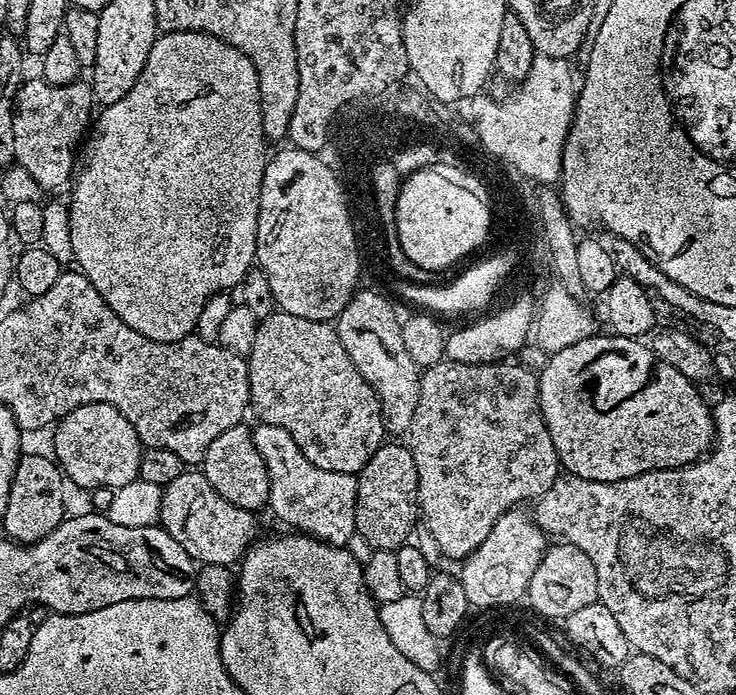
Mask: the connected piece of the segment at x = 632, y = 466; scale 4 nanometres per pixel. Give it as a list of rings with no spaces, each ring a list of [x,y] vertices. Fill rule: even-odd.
[[[593,334],[582,341],[566,346],[565,349],[551,353],[547,357],[544,367],[539,369],[540,409],[542,418],[546,422],[546,430],[550,430],[550,438],[554,441],[554,450],[558,450],[561,469],[567,475],[577,476],[583,480],[618,482],[643,472],[652,472],[655,468],[676,468],[682,464],[693,464],[711,449],[716,434],[716,423],[712,421],[712,408],[704,401],[703,394],[696,389],[699,387],[690,378],[686,378],[686,374],[682,374],[682,370],[670,366],[670,362],[662,362],[657,358],[643,339],[635,336],[607,335]]]

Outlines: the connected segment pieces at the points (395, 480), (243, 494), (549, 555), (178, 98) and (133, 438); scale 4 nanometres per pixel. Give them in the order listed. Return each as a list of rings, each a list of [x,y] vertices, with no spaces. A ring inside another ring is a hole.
[[[385,442],[362,466],[357,477],[357,504],[355,535],[369,544],[369,549],[390,552],[401,548],[413,539],[418,517],[418,466],[414,466],[414,454],[407,443]]]
[[[241,422],[230,426],[226,434],[218,434],[218,438],[210,442],[202,461],[202,471],[210,486],[214,486],[214,490],[218,490],[226,502],[234,502],[234,506],[242,506],[242,510],[256,514],[260,507],[264,508],[268,503],[270,478],[266,462],[255,446],[253,429],[246,425]]]
[[[567,542],[553,543],[545,548],[542,562],[538,562],[538,570],[534,570],[534,578],[530,578],[530,586],[526,593],[527,603],[532,603],[531,610],[537,617],[549,621],[563,621],[564,617],[574,614],[574,610],[582,610],[582,606],[590,606],[599,601],[598,574],[594,572],[594,562]]]
[[[165,32],[157,35],[150,58],[146,58],[146,66],[142,66],[142,74],[138,74],[138,82],[125,96],[118,98],[118,102],[99,109],[90,132],[91,135],[76,153],[76,166],[72,169],[70,184],[72,205],[68,208],[68,240],[76,255],[75,267],[84,273],[94,290],[102,294],[110,310],[114,310],[114,314],[118,314],[130,330],[138,330],[138,334],[154,342],[174,342],[193,335],[198,316],[207,300],[216,293],[235,289],[256,264],[260,195],[270,144],[262,126],[260,87],[254,62],[241,48],[230,46],[205,32]]]
[[[87,404],[78,406],[72,412],[60,417],[55,425],[56,437],[52,440],[54,460],[63,475],[73,480],[80,488],[91,490],[94,488],[121,488],[126,482],[134,482],[140,474],[140,454],[142,445],[134,426],[126,422],[126,418],[114,406],[109,404]]]

